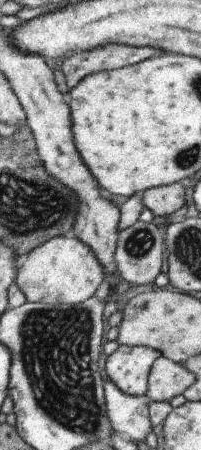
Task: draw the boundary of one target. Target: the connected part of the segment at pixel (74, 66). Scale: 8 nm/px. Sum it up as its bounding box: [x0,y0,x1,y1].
[60,43,164,92]

